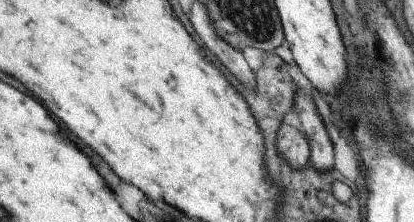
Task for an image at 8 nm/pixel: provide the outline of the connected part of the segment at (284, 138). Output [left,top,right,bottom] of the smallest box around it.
[276,123,310,168]

